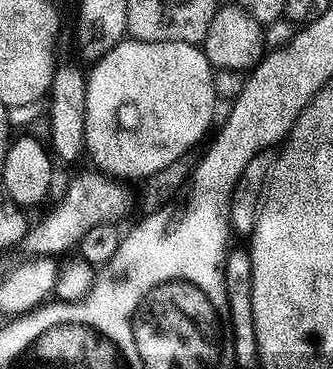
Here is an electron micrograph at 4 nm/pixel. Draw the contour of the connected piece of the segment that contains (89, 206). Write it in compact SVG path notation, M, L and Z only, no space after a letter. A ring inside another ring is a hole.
M92 171L93 173L81 173L69 186L65 189L65 194L61 197L61 202L42 219L41 222L34 224L29 230L29 234L23 242L23 249L29 255L44 255L46 257L56 258L57 253L65 253L68 249L76 250L81 244L83 235L87 235L87 231L91 231L91 227L95 227L101 221L120 222L121 216L129 209L129 204L134 204L135 197L129 194L129 189L124 180L110 176L100 171Z

